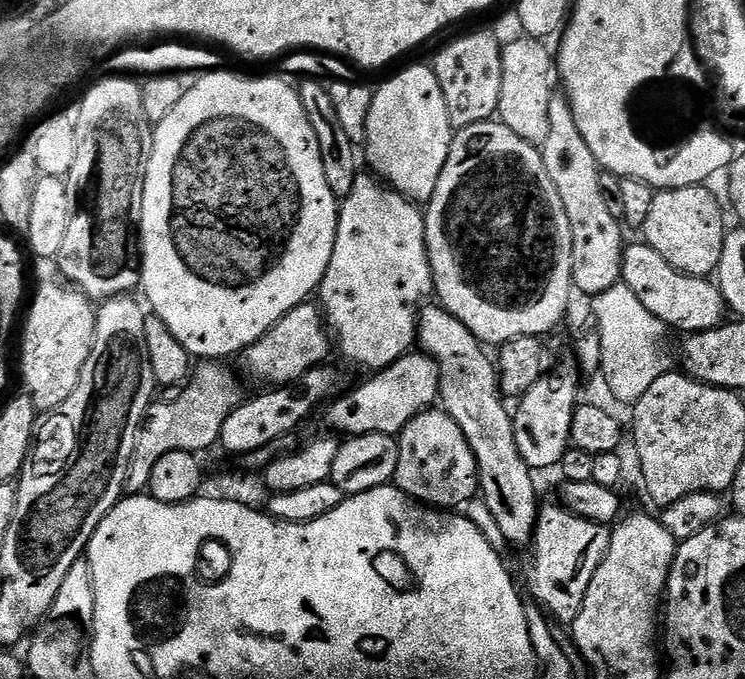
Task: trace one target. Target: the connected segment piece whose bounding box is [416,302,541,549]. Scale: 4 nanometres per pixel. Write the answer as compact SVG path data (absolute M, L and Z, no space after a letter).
M436 302L419 309L416 338L419 347L424 347L421 348L423 355L431 358L440 371L438 400L443 411L447 412L450 418L454 418L454 422L462 426L462 434L466 434L466 442L476 459L476 473L480 479L479 495L486 502L486 506L490 506L490 514L494 514L508 545L516 547L517 544L518 547L527 549L531 545L532 535L536 533L536 520L540 516L541 505L536 504L536 484L532 481L533 469L528 467L522 454L518 454L518 444L514 442L512 412L504 405L506 400L500 391L500 377L493 357L491 360L484 353L487 352L485 345L481 344L474 334L470 334L470 330L466 330L466 326L458 322L458 318L454 318Z

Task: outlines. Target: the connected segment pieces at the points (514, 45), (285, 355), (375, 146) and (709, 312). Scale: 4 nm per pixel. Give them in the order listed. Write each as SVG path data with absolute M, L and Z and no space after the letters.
M519 38L519 39L520 40L512 40L509 42L509 44L505 43L502 48L502 98L500 99L500 111L498 113L498 120L499 120L499 123L504 124L510 130L514 130L514 134L518 134L518 138L522 138L523 140L525 140L526 142L530 142L531 144L542 146L546 142L547 136L550 135L550 98L554 94L554 88L552 88L552 80L554 84L554 77L557 75L557 70L556 70L555 63L554 63L554 56L551 51L548 53L548 48L546 46L547 43L545 43L544 40L533 40L531 38Z
M299 304L287 312L262 338L258 338L258 342L239 353L239 371L245 377L248 375L261 380L264 386L287 386L301 380L311 368L321 367L327 361L324 359L328 356L328 344L330 348L330 333L321 309L313 304Z
M427 63L412 64L392 76L379 89L372 93L370 118L366 122L364 144L368 148L368 164L373 173L387 187L394 188L413 202L427 202L432 199L438 186L438 178L442 174L442 166L446 166L446 158L450 154L454 129L450 126L450 114L446 114L446 97L442 95L442 86L438 86L438 78L432 73Z
M629 243L624 250L622 262L622 283L630 286L642 306L654 314L669 329L676 328L683 334L694 332L709 332L712 328L719 328L726 320L726 305L724 295L720 292L719 283L703 276L691 276L685 272L679 272L662 254L648 247L647 243Z

